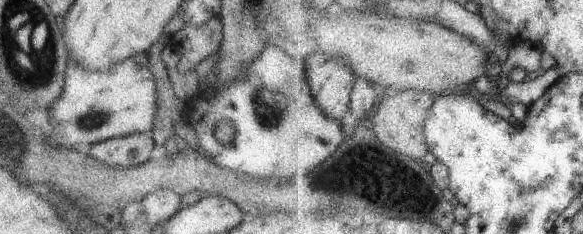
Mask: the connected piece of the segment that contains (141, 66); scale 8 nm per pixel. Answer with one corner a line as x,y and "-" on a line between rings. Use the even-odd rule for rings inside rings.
140,53
116,63
108,71
91,71
72,59
67,59
65,83
63,84
62,102
54,102
49,108
52,135
49,141
55,147
72,147
79,144
94,144
112,137
131,134
150,133
155,125
157,113
157,84
149,67
149,54

